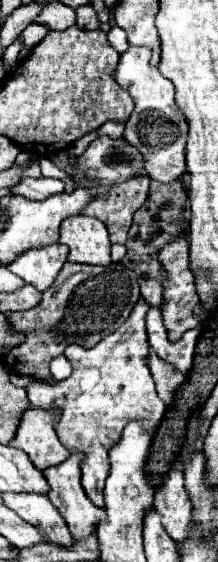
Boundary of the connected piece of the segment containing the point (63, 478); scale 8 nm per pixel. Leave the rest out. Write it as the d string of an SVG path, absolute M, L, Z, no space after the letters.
M73 451L69 457L67 457L67 461L63 461L63 463L59 463L59 465L55 465L55 467L47 467L45 471L43 471L43 475L45 475L45 479L47 479L47 483L49 483L49 499L51 499L51 503L59 509L59 513L61 513L61 517L65 519L65 523L69 525L69 531L71 531L71 535L73 537L85 537L85 535L91 535L93 531L95 531L95 527L97 527L97 523L101 521L101 509L99 507L95 507L91 501L89 501L89 497L85 495L85 491L83 491L83 487L81 487L81 461L85 459L85 453L81 453L81 451Z

